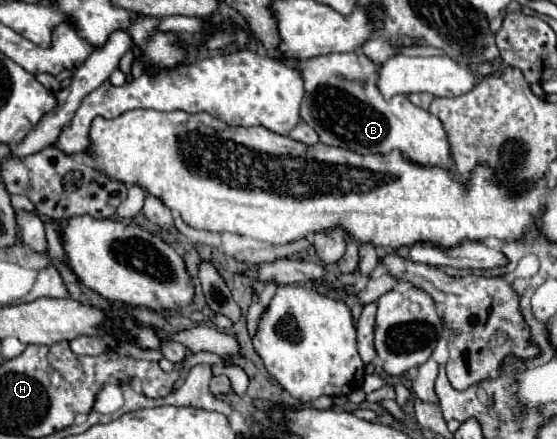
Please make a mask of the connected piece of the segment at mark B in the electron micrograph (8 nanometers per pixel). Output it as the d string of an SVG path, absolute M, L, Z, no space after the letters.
M362 52L328 54L294 62L302 72L306 98L302 102L300 116L312 126L320 142L352 150L356 154L388 154L400 150L404 158L420 166L452 168L452 152L448 146L448 134L442 122L428 110L422 110L408 102L406 96L392 96L384 100L376 90L376 66Z

